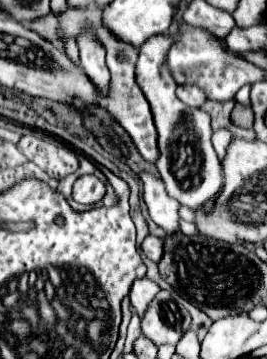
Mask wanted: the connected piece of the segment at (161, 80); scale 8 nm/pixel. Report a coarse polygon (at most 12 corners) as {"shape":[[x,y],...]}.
{"shape":[[170,35],[138,49],[166,191],[198,209],[222,187],[210,115],[184,105]]}

